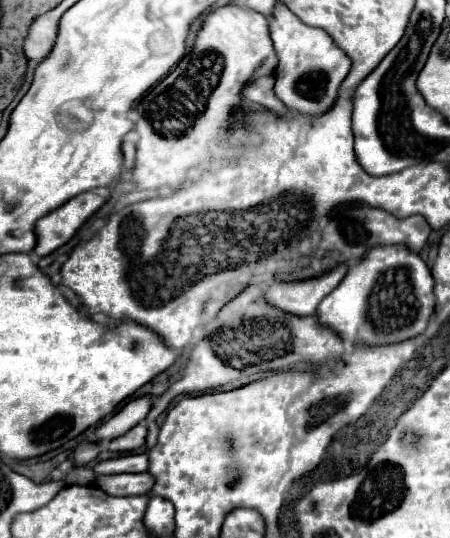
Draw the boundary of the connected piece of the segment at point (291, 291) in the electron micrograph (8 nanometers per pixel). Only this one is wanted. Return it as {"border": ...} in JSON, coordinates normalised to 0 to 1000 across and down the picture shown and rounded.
{"border":[[[756,489],[707,515],[640,526],[613,522],[596,533],[591,559],[667,589],[693,586],[702,578],[702,567],[711,567],[711,559],[760,522],[769,504],[769,489]]]}

